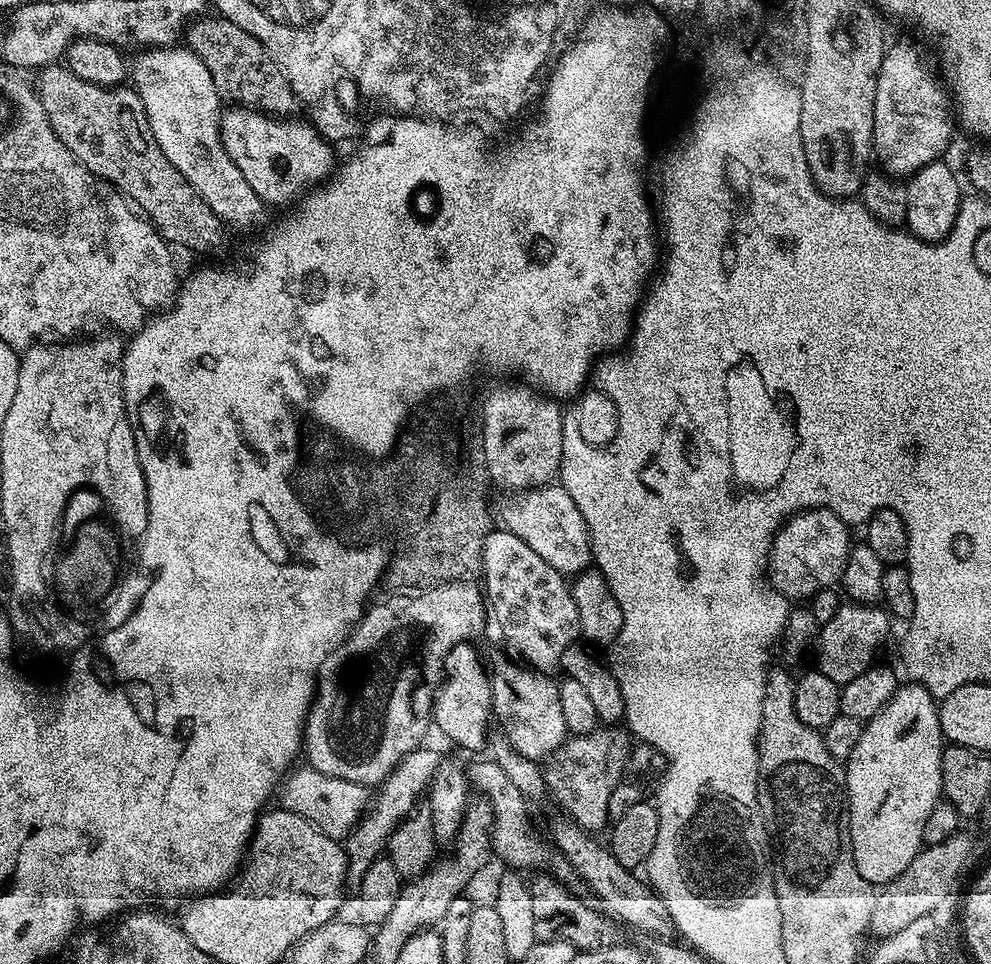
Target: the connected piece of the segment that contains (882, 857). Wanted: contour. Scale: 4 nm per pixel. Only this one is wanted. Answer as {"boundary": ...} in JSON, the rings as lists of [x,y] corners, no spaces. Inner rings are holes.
{"boundary":[[[908,682],[905,685],[905,688],[904,685],[897,687],[894,698],[890,698],[890,702],[886,702],[886,706],[873,720],[869,720],[864,724],[862,738],[858,738],[858,746],[854,746],[854,754],[850,754],[850,758],[846,762],[848,821],[850,822],[850,838],[852,839],[854,862],[858,866],[858,874],[862,874],[862,878],[866,878],[871,884],[877,886],[890,883],[894,878],[898,878],[898,874],[902,874],[902,870],[906,870],[906,866],[910,866],[910,862],[919,854],[924,844],[922,826],[930,815],[930,810],[934,810],[934,806],[941,803],[942,800],[942,754],[946,747],[946,741],[942,734],[942,726],[940,725],[938,700],[937,697],[931,696],[921,684]]]}

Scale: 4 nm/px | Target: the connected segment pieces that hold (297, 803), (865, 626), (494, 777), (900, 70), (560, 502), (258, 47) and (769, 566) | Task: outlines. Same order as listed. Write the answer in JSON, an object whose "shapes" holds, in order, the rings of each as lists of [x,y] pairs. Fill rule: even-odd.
{"shapes":[[[[310,766],[303,767],[297,767],[285,775],[278,788],[279,807],[306,818],[310,826],[314,826],[332,840],[343,841],[364,815],[370,803],[369,789],[358,782],[350,782],[346,778],[334,778]]],[[[853,602],[841,603],[838,614],[834,614],[830,622],[823,624],[820,635],[816,637],[815,667],[822,674],[826,674],[826,678],[841,686],[858,678],[858,674],[877,663],[876,655],[888,636],[888,620],[890,621],[889,613],[883,607]]],[[[494,762],[488,764],[476,764],[471,769],[467,769],[467,778],[473,789],[481,788],[483,795],[492,806],[492,851],[495,859],[505,860],[507,867],[512,870],[524,870],[520,868],[540,868],[548,860],[549,845],[536,837],[536,832],[532,829],[532,824],[528,821],[529,805],[526,803],[523,794],[518,790],[518,786],[514,786],[514,782],[510,782],[510,778],[506,778],[506,770],[502,770],[502,766],[498,766]]],[[[900,40],[892,45],[892,43],[885,49],[882,66],[879,68],[879,76],[875,84],[875,98],[874,98],[874,138],[872,139],[873,153],[880,160],[881,169],[894,178],[907,178],[921,169],[922,166],[930,165],[934,161],[941,159],[948,148],[950,138],[952,136],[952,124],[954,128],[954,114],[952,111],[951,95],[947,87],[941,80],[941,77],[928,66],[924,60],[919,48],[910,40]]],[[[559,483],[545,484],[543,488],[531,488],[528,492],[517,492],[507,497],[508,501],[500,508],[498,520],[503,531],[520,536],[530,549],[548,562],[554,570],[565,578],[575,577],[593,563],[592,543],[588,540],[588,527],[582,518],[574,498],[566,494]]],[[[205,14],[189,23],[187,36],[187,47],[202,58],[206,70],[210,70],[210,78],[214,78],[214,86],[225,101],[232,100],[228,102],[277,118],[292,118],[299,113],[296,111],[301,111],[302,105],[290,82],[286,82],[286,74],[282,74],[276,59],[258,38],[254,38],[254,34],[246,34],[242,26],[234,26],[234,22],[219,14]]],[[[809,508],[807,512],[797,512],[795,516],[789,516],[772,538],[772,551],[766,561],[767,583],[792,602],[807,601],[818,594],[818,590],[839,585],[850,549],[848,532],[849,525],[844,524],[842,518],[838,518],[838,514],[834,514],[829,508]]]]}

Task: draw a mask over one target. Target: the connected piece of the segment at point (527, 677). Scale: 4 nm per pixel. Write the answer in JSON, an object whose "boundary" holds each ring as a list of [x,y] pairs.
{"boundary":[[[512,658],[490,664],[492,678],[492,715],[500,723],[499,731],[508,745],[522,758],[535,762],[547,761],[566,739],[566,721],[562,718],[560,685],[551,675],[525,666]]]}

